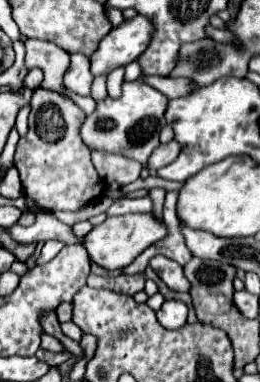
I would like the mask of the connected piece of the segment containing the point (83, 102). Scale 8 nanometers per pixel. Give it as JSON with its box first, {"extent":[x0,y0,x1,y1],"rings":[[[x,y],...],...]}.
{"extent":[67,91,95,115],"rings":[[[67,91],[67,93],[69,93],[69,99],[73,99],[73,101],[75,101],[87,115],[93,113],[93,109],[95,109],[95,101],[93,101],[89,95],[87,95],[87,97],[81,97],[81,95],[75,95],[75,93],[71,93],[71,91]]]}

